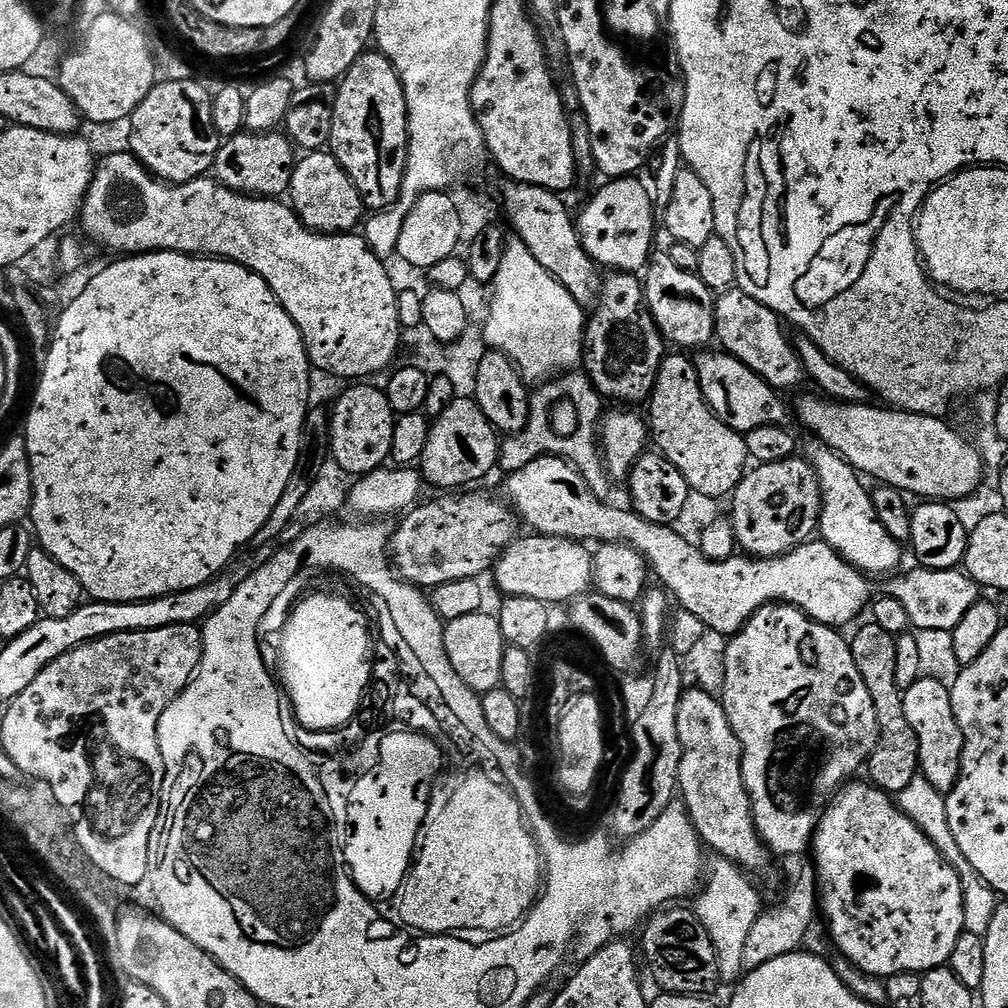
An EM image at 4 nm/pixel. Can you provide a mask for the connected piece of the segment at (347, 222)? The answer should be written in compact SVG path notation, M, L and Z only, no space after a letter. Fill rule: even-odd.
M328 150L309 152L297 159L288 192L292 196L291 208L313 232L352 234L361 227L366 216L364 199L358 194L358 186L354 186L350 174L346 174L344 167Z

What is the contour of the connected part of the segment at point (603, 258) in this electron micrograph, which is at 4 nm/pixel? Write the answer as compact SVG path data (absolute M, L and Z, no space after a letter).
M640 178L609 179L608 185L581 210L580 216L578 212L582 246L601 269L636 274L653 255L652 235L656 232L656 224L658 228L658 213L649 185L636 179Z

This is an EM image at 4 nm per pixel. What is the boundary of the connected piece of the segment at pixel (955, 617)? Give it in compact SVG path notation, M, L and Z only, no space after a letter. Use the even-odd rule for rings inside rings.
M916 566L913 572L899 576L892 578L897 580L889 582L888 592L904 607L904 612L916 632L940 630L952 633L958 622L966 618L966 610L970 610L970 606L974 606L982 596L980 585L974 583L967 572L955 568L934 572L931 568Z

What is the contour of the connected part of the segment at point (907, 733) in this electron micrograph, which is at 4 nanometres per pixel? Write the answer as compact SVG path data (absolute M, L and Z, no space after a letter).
M878 624L862 627L850 640L855 665L874 702L875 716L879 722L879 740L866 765L871 783L889 794L899 794L919 773L918 740L916 731L905 716L903 691L897 686L895 659L896 639Z

